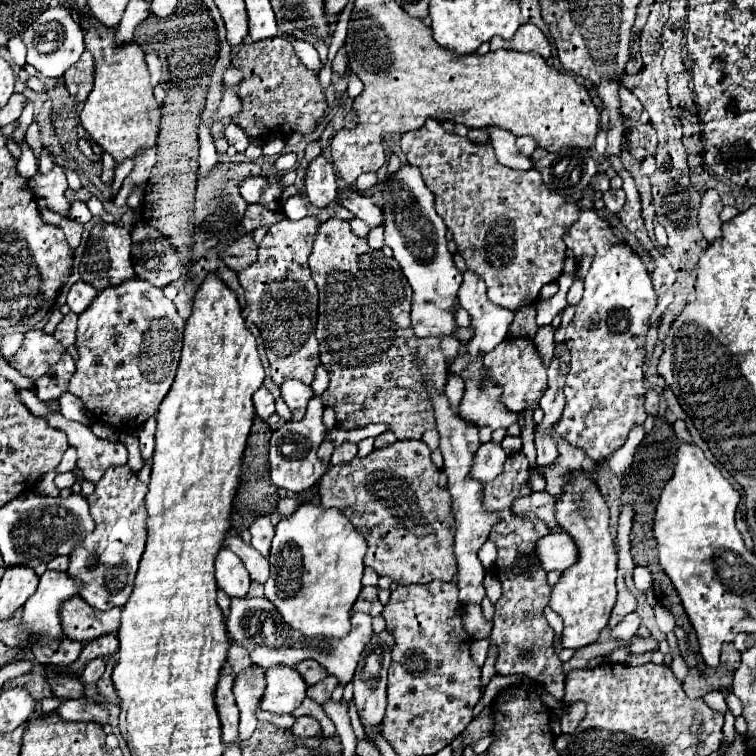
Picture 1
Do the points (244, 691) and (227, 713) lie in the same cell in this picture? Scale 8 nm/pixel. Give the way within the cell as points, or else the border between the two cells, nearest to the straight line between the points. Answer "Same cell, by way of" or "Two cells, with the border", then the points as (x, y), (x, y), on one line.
Two cells, with the border (235, 677), (233, 683), (233, 693), (235, 696), (236, 706), (239, 710), (239, 741)

